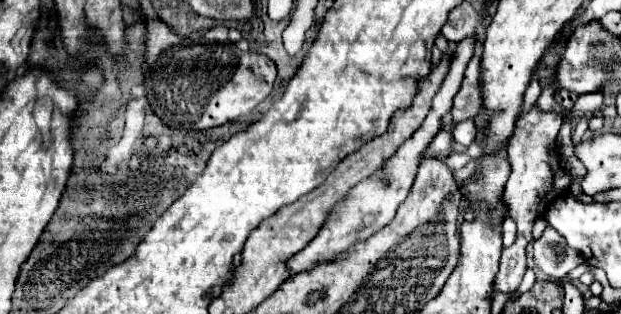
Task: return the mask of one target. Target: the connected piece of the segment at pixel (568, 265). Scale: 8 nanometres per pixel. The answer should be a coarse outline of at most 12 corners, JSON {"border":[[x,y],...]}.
{"border":[[547,227],[533,245],[539,271],[561,279],[583,263],[563,235]]}

